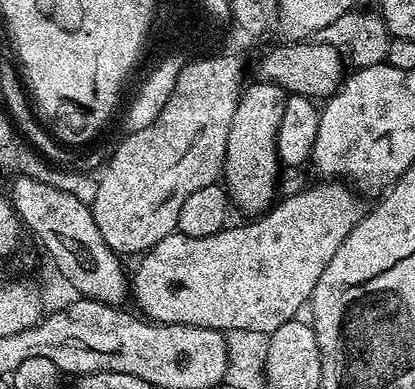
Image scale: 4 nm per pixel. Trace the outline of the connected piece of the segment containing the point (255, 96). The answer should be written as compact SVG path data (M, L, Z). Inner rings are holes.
M256 80L253 86L243 87L226 140L222 182L231 205L244 214L252 214L248 216L263 215L277 201L276 181L280 178L282 163L276 154L276 137L283 111L282 90L276 83Z

